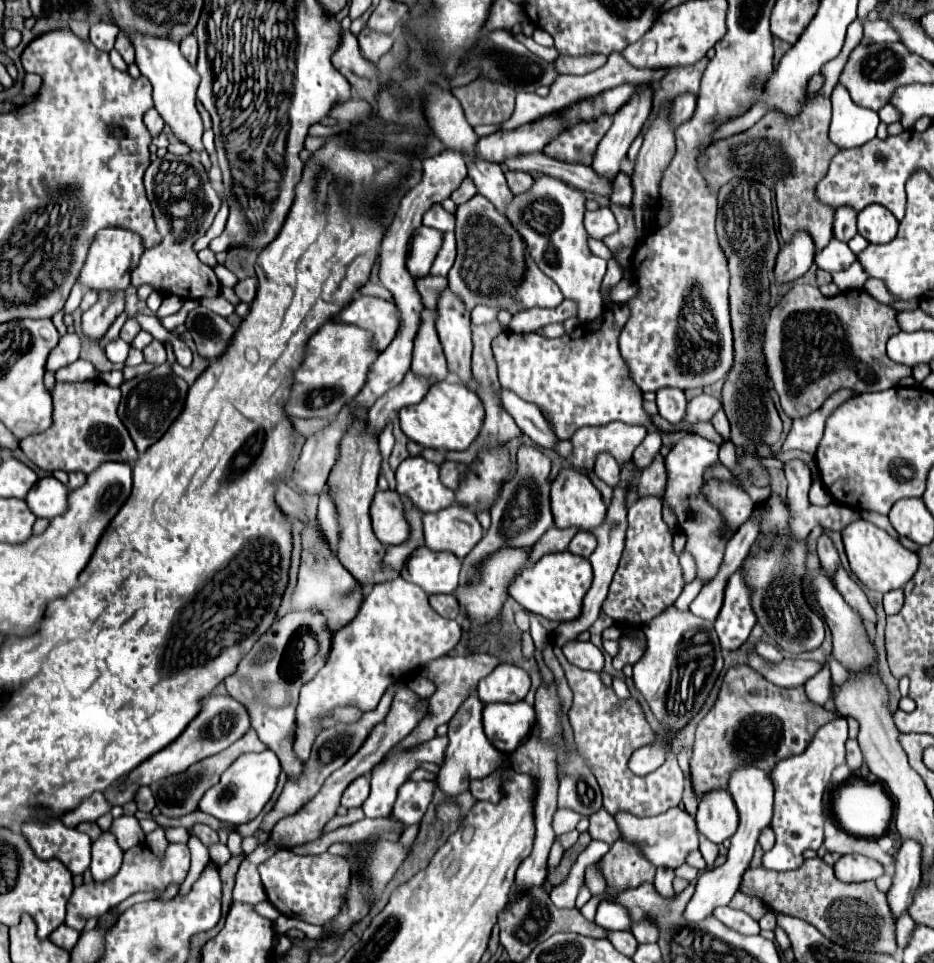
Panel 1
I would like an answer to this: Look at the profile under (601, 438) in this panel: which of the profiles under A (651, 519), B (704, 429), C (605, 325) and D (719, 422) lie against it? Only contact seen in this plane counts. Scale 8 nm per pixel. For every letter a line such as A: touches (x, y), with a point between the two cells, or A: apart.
A: apart
B: apart
C: touches (608, 423)
D: apart

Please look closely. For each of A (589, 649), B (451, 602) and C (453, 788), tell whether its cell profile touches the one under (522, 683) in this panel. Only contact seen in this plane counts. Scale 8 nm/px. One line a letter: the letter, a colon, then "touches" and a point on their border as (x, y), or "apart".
A: apart
B: apart
C: touches (479, 697)

